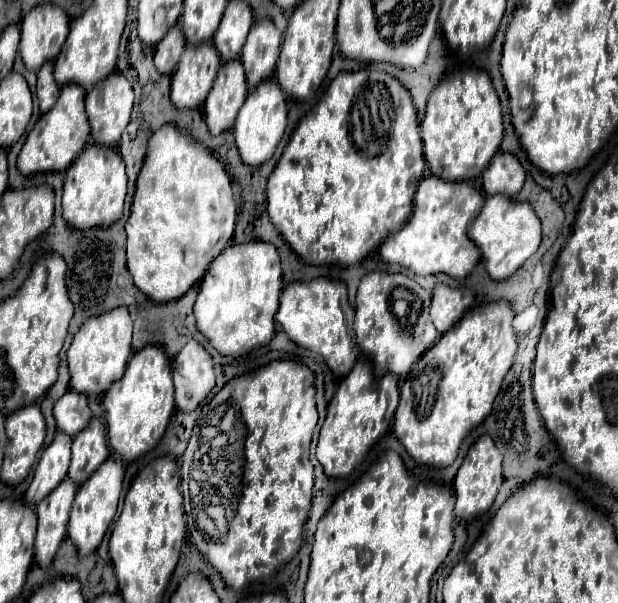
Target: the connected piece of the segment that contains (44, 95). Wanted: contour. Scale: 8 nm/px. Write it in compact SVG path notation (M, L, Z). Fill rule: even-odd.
M45 63L37 73L37 99L41 113L47 113L59 99L59 85L53 79L53 63Z

